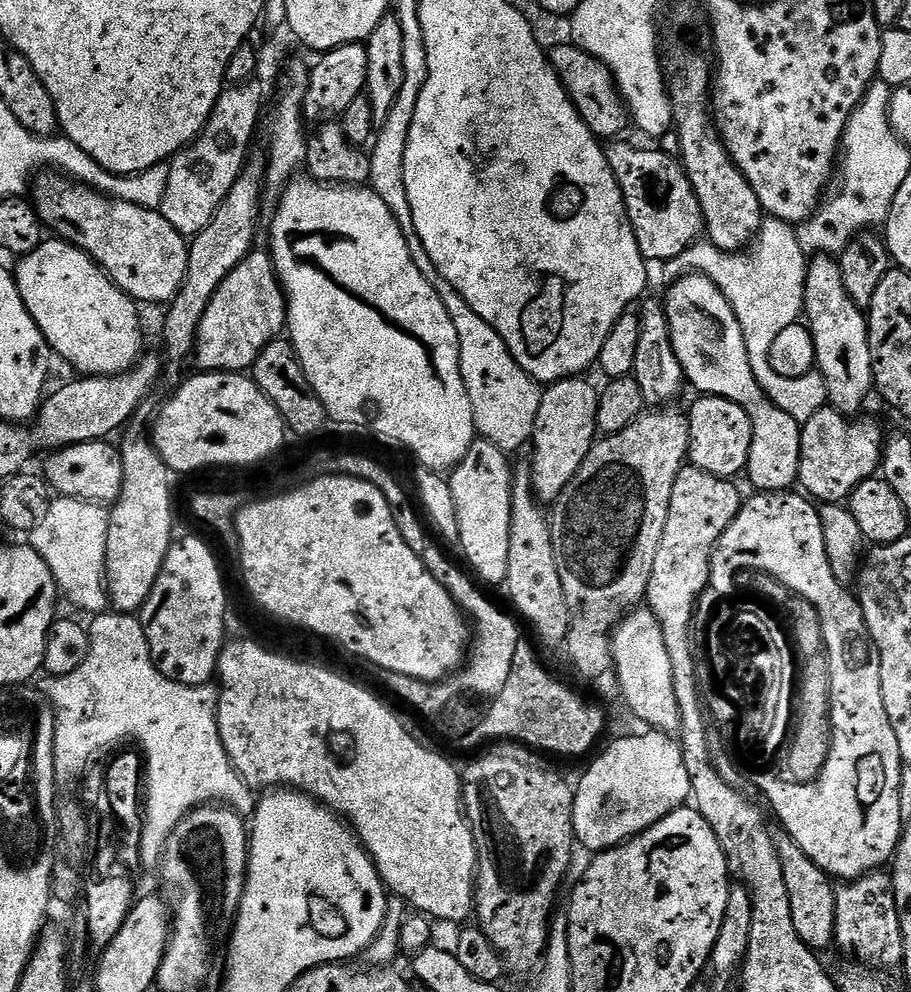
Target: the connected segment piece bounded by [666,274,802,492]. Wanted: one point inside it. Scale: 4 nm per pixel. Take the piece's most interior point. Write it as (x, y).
(708, 341)

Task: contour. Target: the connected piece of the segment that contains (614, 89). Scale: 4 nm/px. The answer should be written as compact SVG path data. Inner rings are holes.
M579 43L556 44L548 52L548 61L554 66L566 94L574 102L582 122L601 141L611 142L625 135L624 131L630 128L628 105L620 94L620 87L612 77L612 71L601 60L582 50Z

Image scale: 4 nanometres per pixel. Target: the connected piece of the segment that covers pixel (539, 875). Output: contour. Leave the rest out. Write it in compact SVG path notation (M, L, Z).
M496 742L485 747L477 760L469 762L462 768L462 808L468 818L468 823L472 825L472 833L477 842L476 859L478 867L476 869L476 891L474 893L474 916L478 921L478 927L488 939L489 944L500 953L504 960L505 969L509 973L517 972L524 976L527 972L535 973L541 967L545 957L545 945L548 942L550 921L554 915L552 903L556 900L556 891L560 888L560 883L564 880L564 875L568 872L568 863L572 860L572 844L574 848L574 833L572 830L572 807L576 801L576 793L573 785L568 785L568 780L564 776L559 776L541 753L527 748L525 744L515 742Z

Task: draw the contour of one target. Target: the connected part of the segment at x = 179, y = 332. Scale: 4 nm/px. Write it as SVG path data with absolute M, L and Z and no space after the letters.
M254 155L247 161L245 164L244 168L240 172L240 176L237 178L237 180L233 184L233 188L229 190L229 193L226 194L224 200L222 203L217 206L216 213L214 214L212 220L210 221L209 225L206 226L204 230L202 230L200 233L196 234L195 236L191 237L189 246L188 246L188 269L186 270L186 276L184 278L184 281L182 282L182 286L178 290L178 294L171 300L171 302L167 305L166 311L168 313L165 314L164 316L164 352L163 355L166 357L168 355L168 360L172 365L169 366L167 365L166 372L168 375L168 372L172 376L176 376L180 372L180 368L176 364L180 364L183 362L184 359L191 357L193 353L196 351L196 331L198 330L198 326L202 322L202 314L204 313L204 310L206 306L210 304L210 298L214 296L216 293L216 290L218 286L222 284L224 279L226 278L226 274L230 274L230 270L234 270L234 266L238 266L243 262L244 259L248 256L249 252L253 251L254 245L252 244L256 240L256 219L259 218L260 216L260 187L263 189L266 184L266 160L263 155L256 156Z

